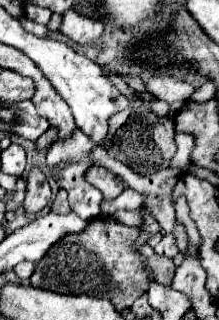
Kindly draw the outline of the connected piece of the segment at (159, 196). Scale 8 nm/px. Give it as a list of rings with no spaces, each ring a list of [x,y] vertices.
[[[95,146],[93,150],[95,164],[101,164],[109,168],[113,174],[117,174],[123,182],[127,182],[133,190],[139,194],[145,194],[143,206],[153,214],[153,218],[159,222],[163,232],[173,232],[175,226],[175,208],[173,208],[173,188],[181,176],[181,170],[165,168],[155,172],[153,176],[139,176],[131,172],[125,164],[119,164],[107,150]]]

